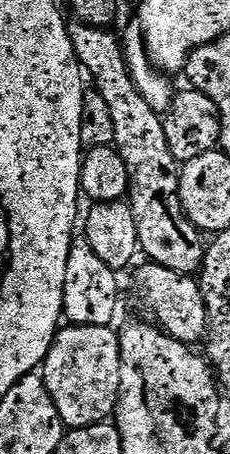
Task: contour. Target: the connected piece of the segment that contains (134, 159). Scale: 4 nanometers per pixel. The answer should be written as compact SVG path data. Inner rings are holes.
M92 26L80 30L72 43L83 69L89 75L108 78L108 90L103 90L99 97L106 106L116 106L116 118L120 118L120 142L115 147L122 160L126 160L130 205L138 224L143 253L148 253L152 257L149 259L157 266L165 266L179 274L195 275L195 270L206 262L206 241L205 235L193 227L192 221L184 213L184 207L180 205L182 163L170 152L161 115L152 118L152 114L148 114L150 104L144 106L146 100L140 102L142 96L124 98L124 94L132 94L132 90L128 90L128 86L120 86L120 98L116 98L116 86L112 86L112 82L131 78L132 74L130 70L116 70L122 54L116 54L116 50L100 50L100 46L104 46L104 42L100 42L100 34L92 34ZM108 66L112 66L112 70L108 70Z

